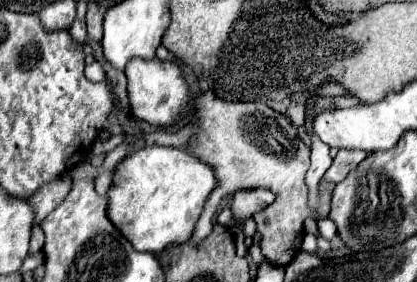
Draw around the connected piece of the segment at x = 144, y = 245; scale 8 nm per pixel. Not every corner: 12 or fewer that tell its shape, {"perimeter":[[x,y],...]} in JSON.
{"perimeter":[[152,145],[118,163],[110,221],[136,251],[192,237],[210,165]]}

